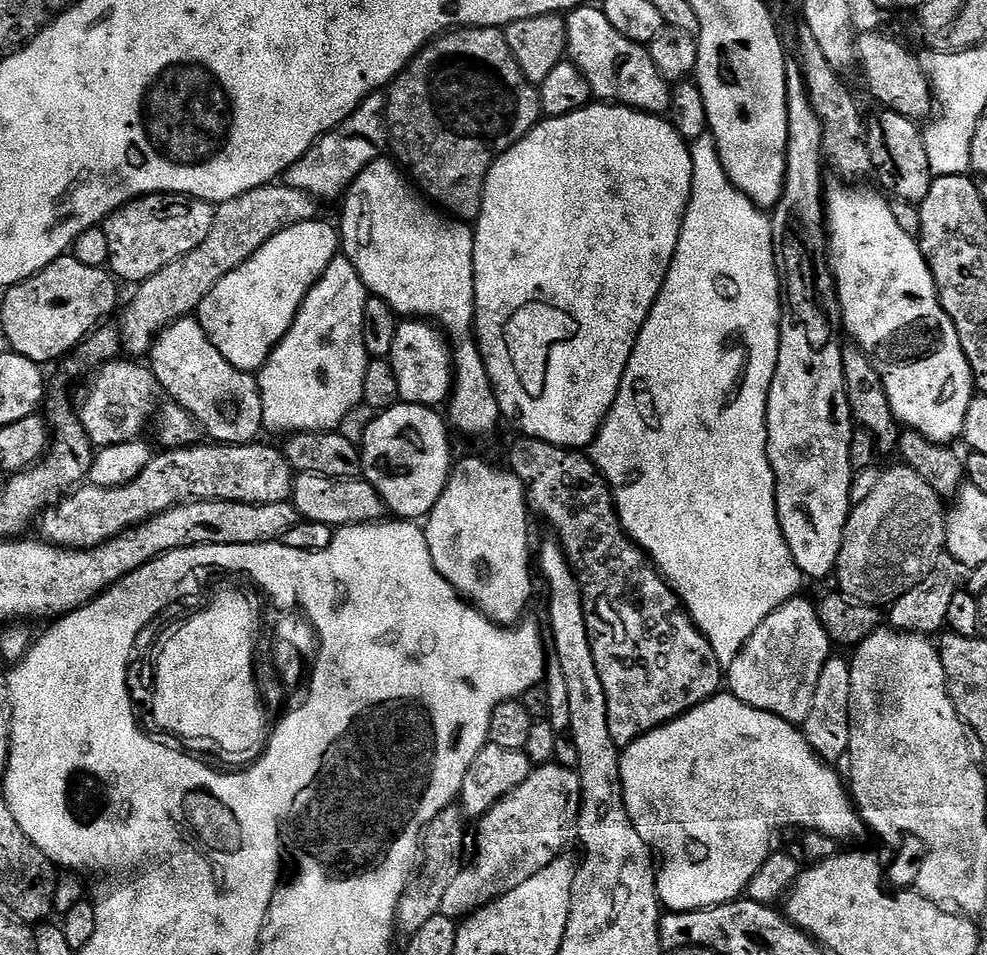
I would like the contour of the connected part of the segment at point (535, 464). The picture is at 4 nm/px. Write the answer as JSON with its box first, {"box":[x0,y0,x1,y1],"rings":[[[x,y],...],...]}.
{"box":[507,438,722,750],"rings":[[[516,438],[512,444],[512,453],[509,454],[507,463],[510,471],[524,484],[528,502],[533,513],[536,512],[542,519],[548,520],[553,528],[555,539],[559,541],[565,558],[568,559],[577,580],[581,586],[581,594],[584,596],[584,608],[586,618],[586,630],[589,632],[590,648],[593,651],[594,665],[597,666],[598,677],[602,678],[602,690],[606,690],[606,706],[608,707],[608,721],[610,722],[610,738],[614,738],[617,749],[623,750],[632,745],[639,736],[653,732],[655,728],[661,728],[671,720],[677,720],[682,714],[686,714],[694,706],[706,702],[711,696],[717,695],[722,688],[722,666],[710,646],[710,642],[698,630],[698,626],[692,621],[692,615],[680,601],[671,584],[665,580],[661,572],[652,563],[652,559],[634,543],[624,527],[620,525],[620,519],[616,513],[616,503],[612,497],[612,489],[604,481],[604,477],[596,470],[593,462],[583,451],[570,448],[559,448],[553,444],[547,444],[541,440],[531,438]]]}

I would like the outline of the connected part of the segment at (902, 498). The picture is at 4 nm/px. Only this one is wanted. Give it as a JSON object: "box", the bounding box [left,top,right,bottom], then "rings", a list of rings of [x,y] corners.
{"box":[834,466,948,606],"rings":[[[899,466],[900,468],[892,468],[881,471],[878,487],[868,495],[864,501],[854,505],[852,512],[848,516],[846,522],[846,530],[842,538],[842,550],[838,554],[838,562],[834,573],[834,580],[837,580],[839,591],[843,592],[849,600],[859,602],[861,604],[874,604],[877,606],[891,606],[895,604],[898,598],[905,596],[911,588],[918,586],[918,582],[922,582],[922,578],[931,570],[932,564],[937,556],[945,551],[946,541],[948,538],[948,518],[946,515],[945,501],[936,493],[934,486],[930,486],[930,482],[926,482],[926,478],[922,478],[922,474],[918,474],[912,468],[907,466]]]}

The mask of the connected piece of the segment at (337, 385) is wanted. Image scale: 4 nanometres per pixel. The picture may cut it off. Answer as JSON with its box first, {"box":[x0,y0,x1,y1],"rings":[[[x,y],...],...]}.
{"box":[258,254,370,434],"rings":[[[338,254],[330,266],[326,266],[320,281],[301,302],[288,333],[268,355],[268,361],[260,365],[258,383],[262,398],[262,418],[267,431],[280,431],[283,434],[330,432],[339,429],[356,404],[363,401],[362,382],[366,379],[366,366],[370,357],[366,342],[362,342],[362,310],[366,310],[369,295],[362,278],[358,278],[358,270],[354,270],[344,255]]]}

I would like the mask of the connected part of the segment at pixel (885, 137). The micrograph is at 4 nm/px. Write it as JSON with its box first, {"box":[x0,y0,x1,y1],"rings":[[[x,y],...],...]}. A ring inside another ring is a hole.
{"box":[867,111,934,206],"rings":[[[877,111],[873,116],[867,117],[868,145],[875,179],[880,179],[879,187],[889,197],[919,206],[926,194],[930,194],[930,186],[934,179],[930,170],[930,158],[926,158],[921,125],[900,113]]]}

